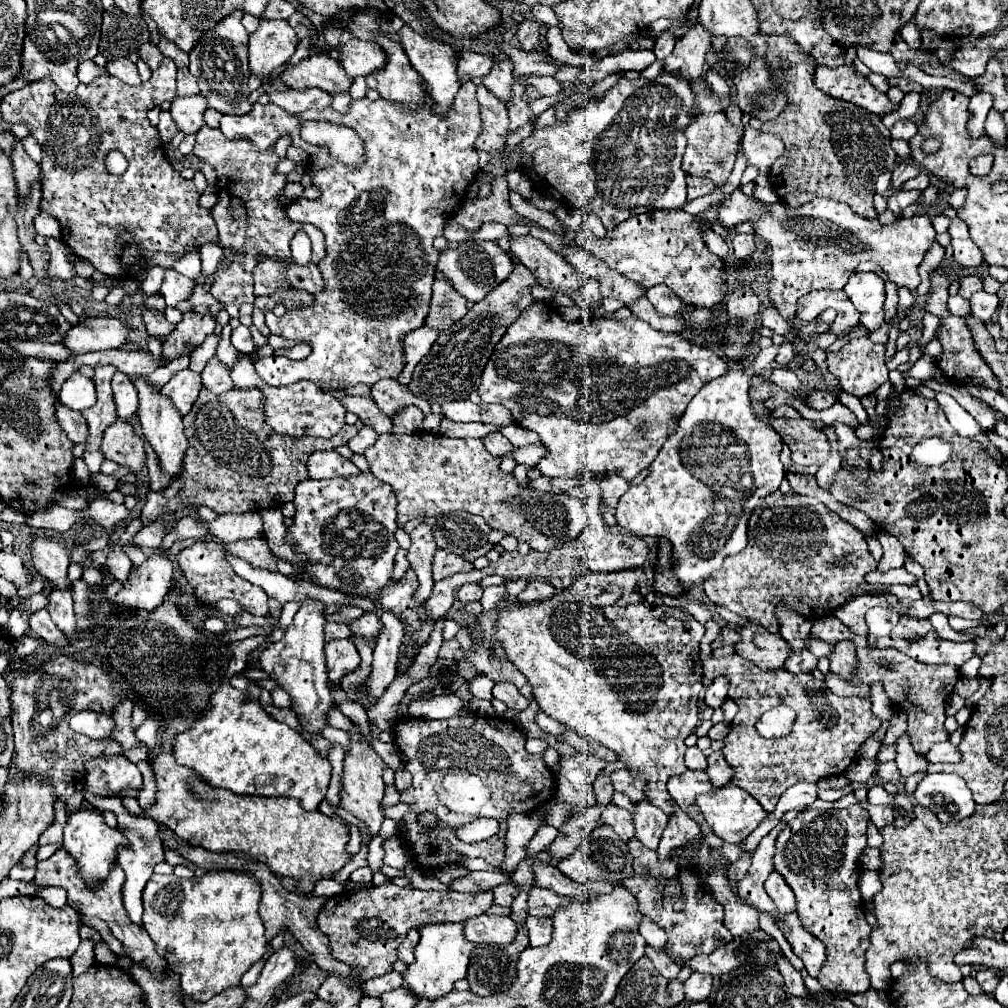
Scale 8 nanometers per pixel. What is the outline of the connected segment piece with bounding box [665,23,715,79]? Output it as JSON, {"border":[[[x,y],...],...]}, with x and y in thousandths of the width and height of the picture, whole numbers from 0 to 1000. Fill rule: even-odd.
{"border":[[[695,23],[684,25],[682,33],[672,41],[664,59],[660,59],[660,70],[676,70],[682,78],[697,74],[699,57],[707,51],[707,35],[695,27]]]}

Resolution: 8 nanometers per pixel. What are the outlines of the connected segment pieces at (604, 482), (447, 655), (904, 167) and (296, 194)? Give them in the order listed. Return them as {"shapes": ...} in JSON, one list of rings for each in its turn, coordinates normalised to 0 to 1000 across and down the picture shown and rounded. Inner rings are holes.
{"shapes":[[[[614,471],[612,473],[598,473],[594,477],[596,485],[598,485],[598,495],[604,503],[610,503],[612,497],[616,495],[616,491],[624,485],[624,479],[620,475],[616,475]]],[[[447,634],[447,636],[439,636],[438,646],[436,646],[436,654],[445,654],[445,656],[449,656],[453,644],[455,644],[455,638],[453,638],[451,634]]],[[[894,160],[894,162],[886,168],[886,182],[884,182],[884,189],[880,189],[880,191],[878,191],[878,195],[882,195],[882,193],[890,191],[890,189],[894,188],[894,184],[896,184],[900,178],[908,176],[908,174],[912,174],[912,166],[910,166],[908,162],[904,162],[904,160]]],[[[286,181],[283,184],[281,193],[278,194],[276,200],[278,204],[284,203],[284,198],[286,197],[286,202],[300,194],[302,186],[299,182]]]]}

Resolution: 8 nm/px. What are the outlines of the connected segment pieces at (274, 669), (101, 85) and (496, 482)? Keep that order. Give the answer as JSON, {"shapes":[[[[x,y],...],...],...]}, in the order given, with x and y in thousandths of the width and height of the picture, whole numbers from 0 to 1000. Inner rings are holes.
{"shapes":[[[[305,594],[303,598],[299,598],[299,604],[295,606],[291,618],[285,622],[283,632],[277,638],[265,642],[257,652],[259,664],[291,691],[293,705],[299,709],[303,723],[309,727],[316,727],[316,723],[322,721],[322,707],[330,697],[324,682],[326,674],[324,674],[324,660],[322,660],[322,646],[320,646],[322,620],[324,620],[322,602],[318,602],[314,594]]],[[[144,43],[140,47],[140,57],[150,66],[152,76],[136,86],[124,84],[112,74],[100,74],[88,84],[78,84],[71,92],[63,92],[49,80],[35,80],[1,98],[3,118],[7,122],[19,120],[27,124],[43,148],[41,174],[45,174],[45,178],[39,205],[59,219],[61,237],[70,245],[70,249],[76,255],[90,259],[96,269],[108,275],[126,271],[132,261],[148,255],[152,249],[182,251],[186,243],[199,245],[205,239],[215,239],[215,225],[209,209],[197,205],[197,189],[191,178],[182,178],[168,164],[158,132],[144,114],[150,106],[172,100],[176,94],[176,64],[168,57],[160,55],[160,51],[156,53],[156,45],[152,43]],[[110,148],[118,148],[128,160],[126,170],[118,176],[108,174],[104,168],[104,154]]],[[[414,428],[414,430],[392,432],[376,432],[372,441],[368,441],[362,447],[362,455],[366,459],[368,469],[386,479],[392,487],[392,493],[396,497],[394,501],[394,521],[400,525],[404,517],[410,513],[434,513],[441,511],[445,507],[463,507],[469,511],[477,511],[485,523],[497,525],[503,531],[509,531],[513,537],[523,537],[523,541],[531,547],[545,547],[549,543],[557,543],[559,539],[568,537],[578,523],[582,521],[580,505],[578,505],[578,495],[566,493],[561,489],[539,489],[527,483],[527,475],[521,481],[515,481],[509,469],[497,467],[497,455],[491,451],[485,451],[481,447],[477,436],[447,436],[436,430],[424,430],[424,428]]]]}

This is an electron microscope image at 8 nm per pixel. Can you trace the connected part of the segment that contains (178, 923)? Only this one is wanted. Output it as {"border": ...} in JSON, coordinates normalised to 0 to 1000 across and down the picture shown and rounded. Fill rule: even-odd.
{"border":[[[209,864],[193,874],[154,866],[146,874],[142,884],[144,924],[156,938],[156,945],[162,947],[176,965],[180,965],[180,981],[189,991],[203,995],[219,983],[235,979],[239,967],[263,947],[265,930],[257,908],[257,894],[259,880],[255,880],[255,872],[247,872],[247,868],[235,868],[235,864]]]}

